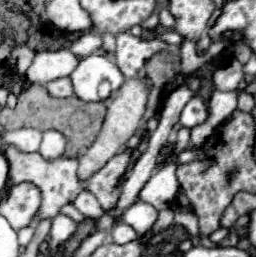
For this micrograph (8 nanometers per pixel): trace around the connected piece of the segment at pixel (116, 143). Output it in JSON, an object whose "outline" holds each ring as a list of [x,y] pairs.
{"outline":[[[132,78],[126,80],[120,90],[116,90],[116,94],[112,94],[112,98],[108,100],[108,112],[106,112],[106,120],[102,124],[102,130],[98,134],[98,138],[94,140],[94,144],[86,150],[86,154],[80,156],[80,166],[78,166],[78,178],[90,178],[92,174],[96,174],[96,170],[100,170],[102,166],[106,166],[106,162],[110,158],[114,158],[124,144],[136,134],[140,120],[144,116],[146,110],[146,100],[148,100],[148,88],[146,88],[146,80],[144,78]]]}

